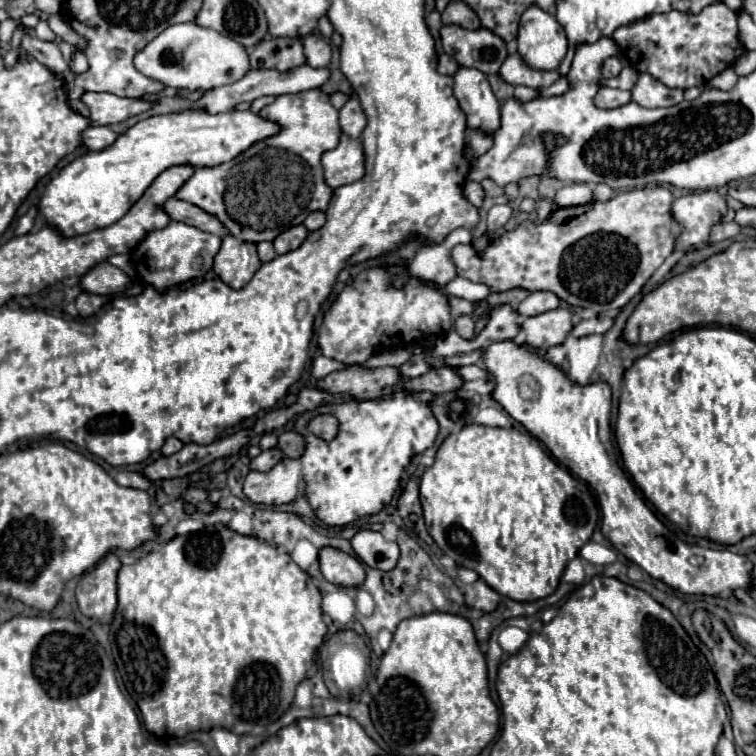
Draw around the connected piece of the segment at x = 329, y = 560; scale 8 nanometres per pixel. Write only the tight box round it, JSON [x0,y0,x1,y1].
[319,547,365,587]

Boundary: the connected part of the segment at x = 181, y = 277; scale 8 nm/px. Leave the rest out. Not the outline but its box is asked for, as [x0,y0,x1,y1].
[133,221,221,291]

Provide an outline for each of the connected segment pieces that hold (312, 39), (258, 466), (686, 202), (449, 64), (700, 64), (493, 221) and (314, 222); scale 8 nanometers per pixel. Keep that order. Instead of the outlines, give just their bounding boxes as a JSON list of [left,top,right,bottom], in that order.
[[301,33,331,67],[251,447,283,471],[673,191,725,249],[437,53,459,75],[611,1,745,91],[487,203,513,233],[303,211,325,231]]

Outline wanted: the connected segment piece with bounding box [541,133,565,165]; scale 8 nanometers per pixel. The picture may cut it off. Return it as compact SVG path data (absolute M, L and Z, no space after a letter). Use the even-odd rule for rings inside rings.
M543 133L543 135L541 135L541 141L543 141L545 151L547 151L547 163L551 165L551 151L553 151L555 147L563 145L565 139L563 139L563 137L555 137L555 135L551 135L551 133Z

